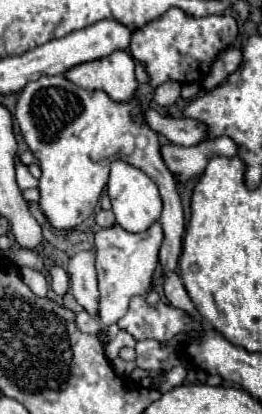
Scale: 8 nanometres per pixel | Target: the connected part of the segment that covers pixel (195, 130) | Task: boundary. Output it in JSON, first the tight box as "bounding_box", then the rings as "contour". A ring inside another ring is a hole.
{"bounding_box":[143,109,205,145],"contour":[[[145,109],[143,121],[157,133],[165,135],[171,143],[175,145],[197,145],[199,141],[205,139],[205,125],[193,119],[173,119],[173,117],[163,117],[155,109]]]}

